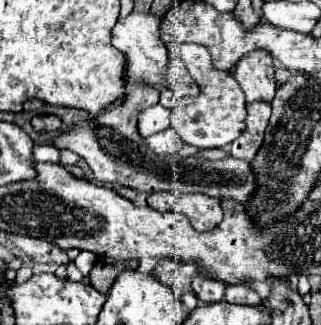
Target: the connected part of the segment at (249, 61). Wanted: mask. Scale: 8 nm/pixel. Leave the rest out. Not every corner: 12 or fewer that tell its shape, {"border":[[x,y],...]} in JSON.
{"border":[[264,50],[234,72],[246,102],[272,102],[274,64]]}

